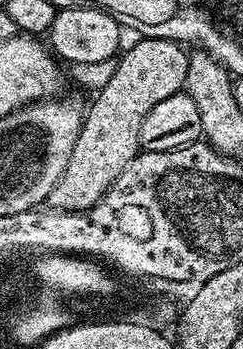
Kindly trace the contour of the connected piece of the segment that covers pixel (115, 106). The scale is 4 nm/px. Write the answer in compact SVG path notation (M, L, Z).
M142 37L137 42L135 47L127 46L121 52L118 68L107 77L106 84L99 89L90 107L88 103L85 108L82 128L76 137L76 145L72 145L72 157L68 157L68 165L50 194L48 203L51 208L86 211L96 205L116 177L120 177L120 173L124 173L140 154L140 125L144 125L144 117L148 117L160 101L185 88L190 60L185 46L173 39Z

